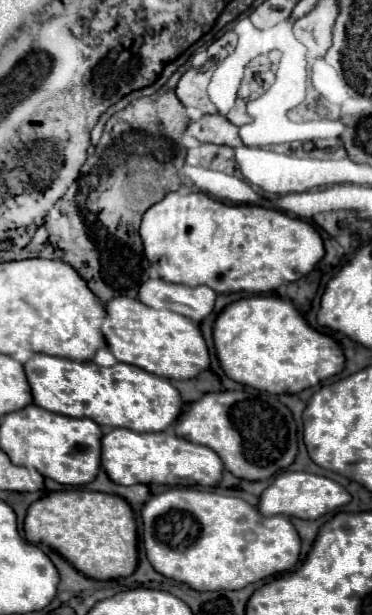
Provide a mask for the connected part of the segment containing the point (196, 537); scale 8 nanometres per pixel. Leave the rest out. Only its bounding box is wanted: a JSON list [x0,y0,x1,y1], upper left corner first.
[142,488,300,592]

